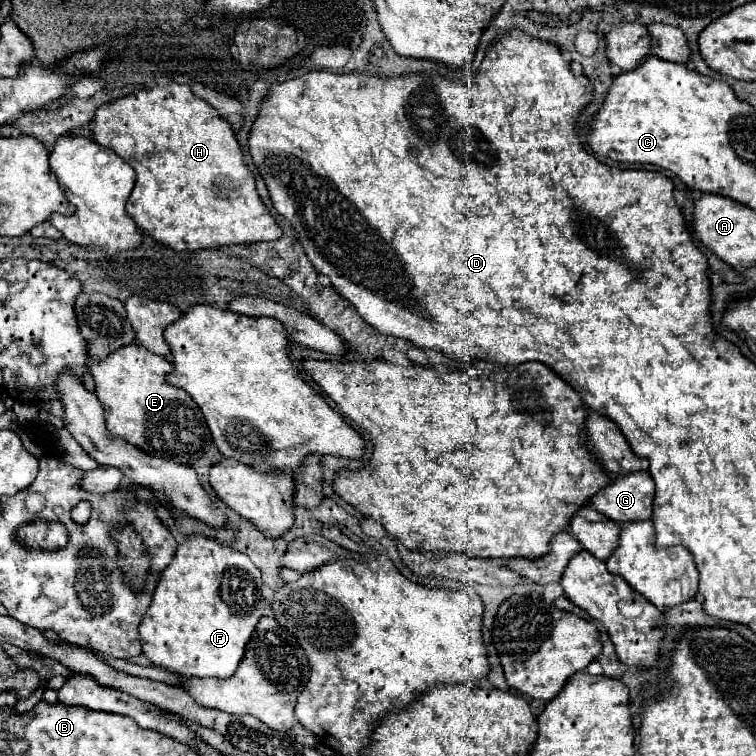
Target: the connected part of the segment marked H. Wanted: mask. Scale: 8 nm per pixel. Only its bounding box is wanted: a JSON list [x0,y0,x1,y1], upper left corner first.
[93,82,281,253]

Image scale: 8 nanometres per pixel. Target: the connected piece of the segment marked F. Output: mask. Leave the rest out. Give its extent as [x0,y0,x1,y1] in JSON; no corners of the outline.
[139,535,265,677]

